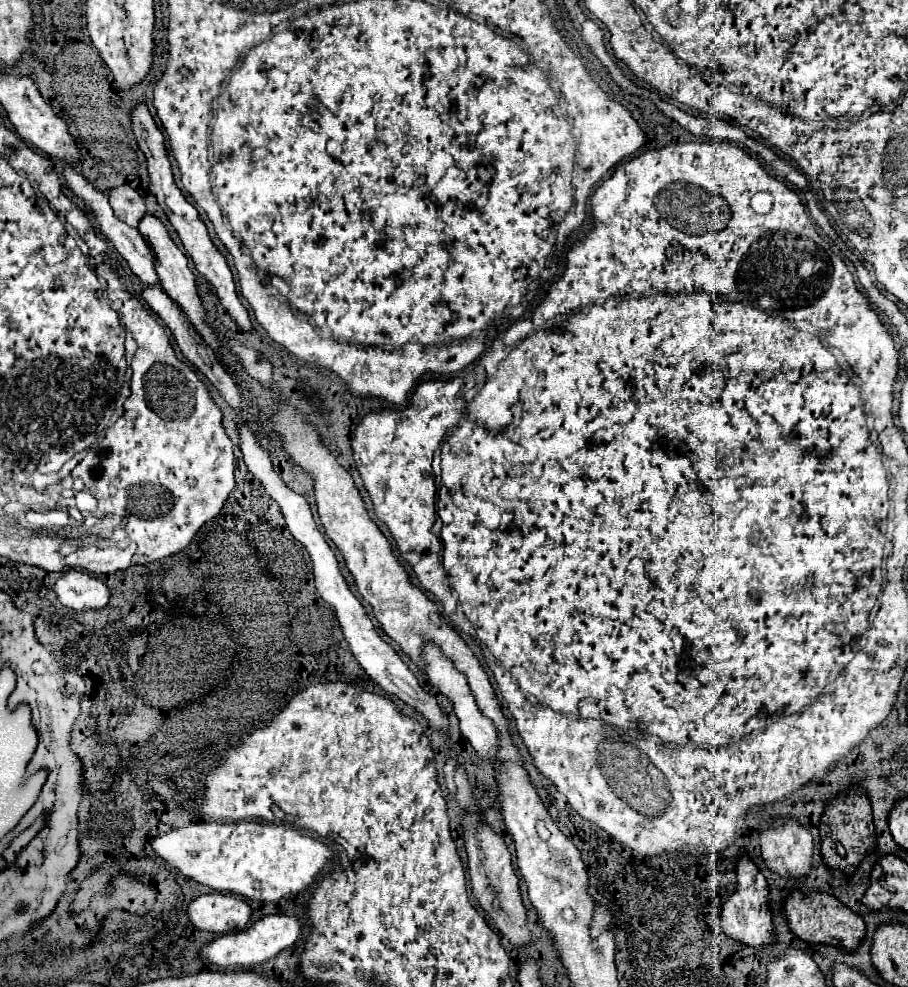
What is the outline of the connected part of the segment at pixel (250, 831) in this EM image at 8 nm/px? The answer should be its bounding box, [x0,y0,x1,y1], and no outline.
[151,823,333,901]

